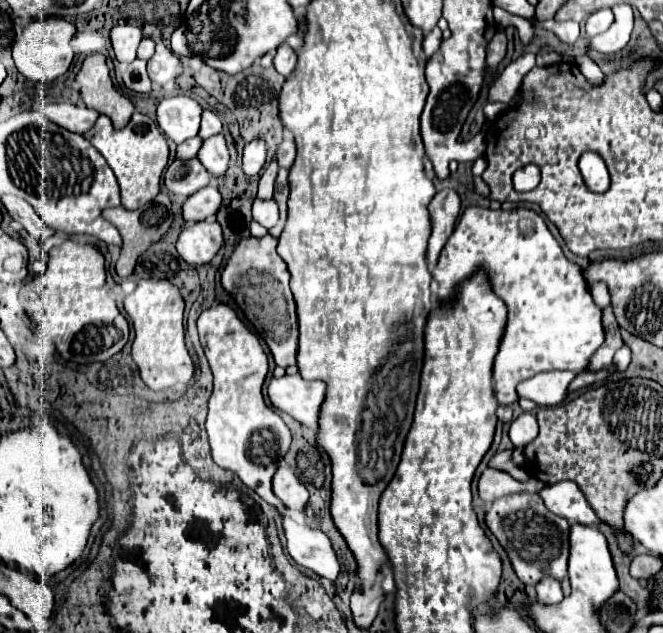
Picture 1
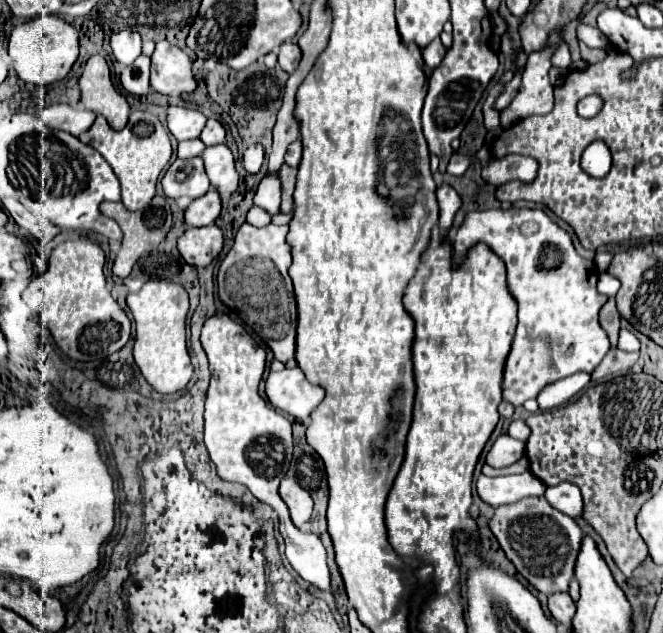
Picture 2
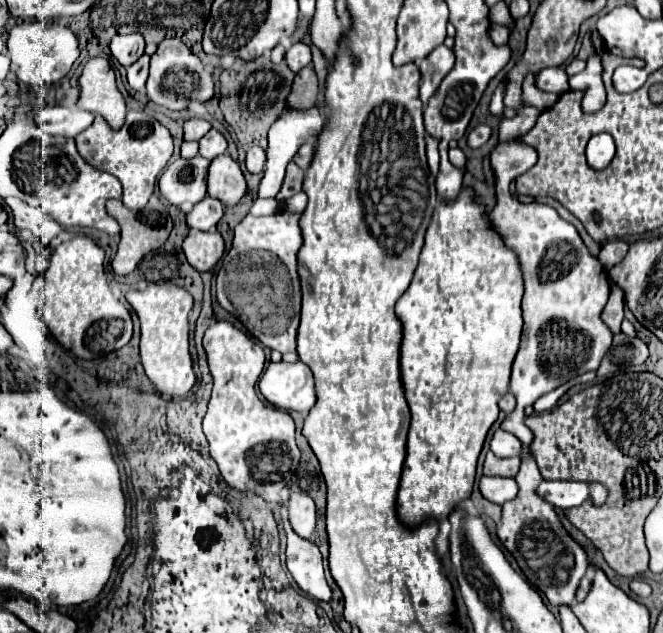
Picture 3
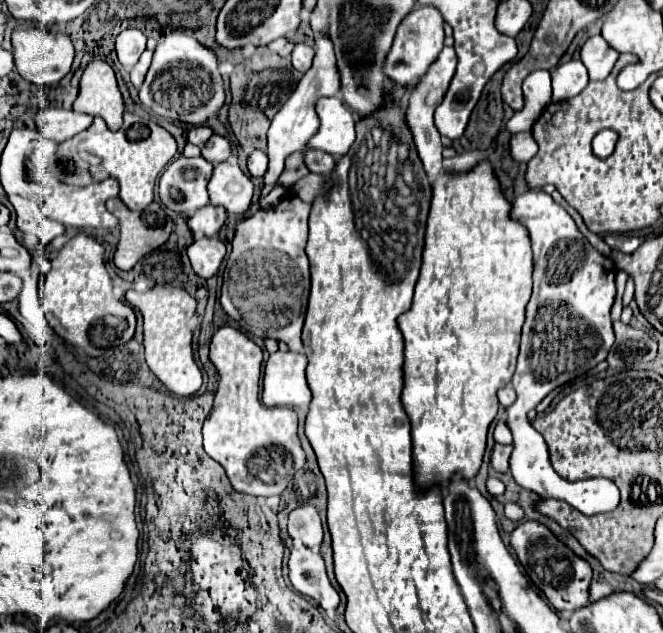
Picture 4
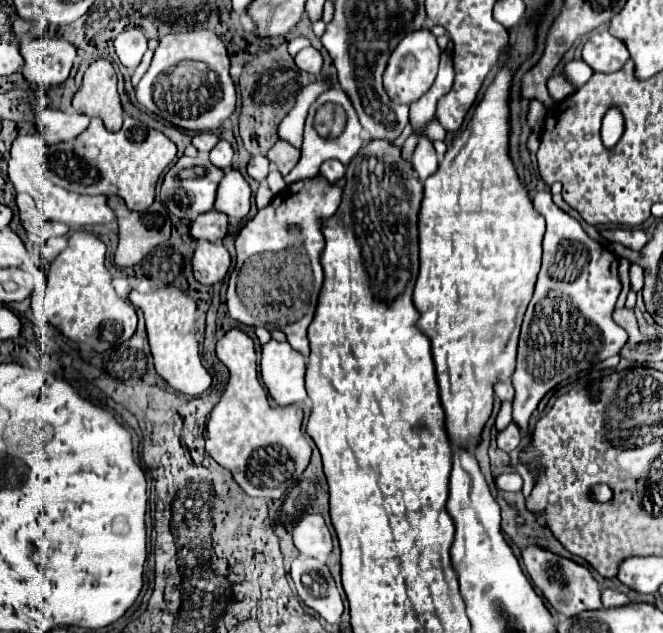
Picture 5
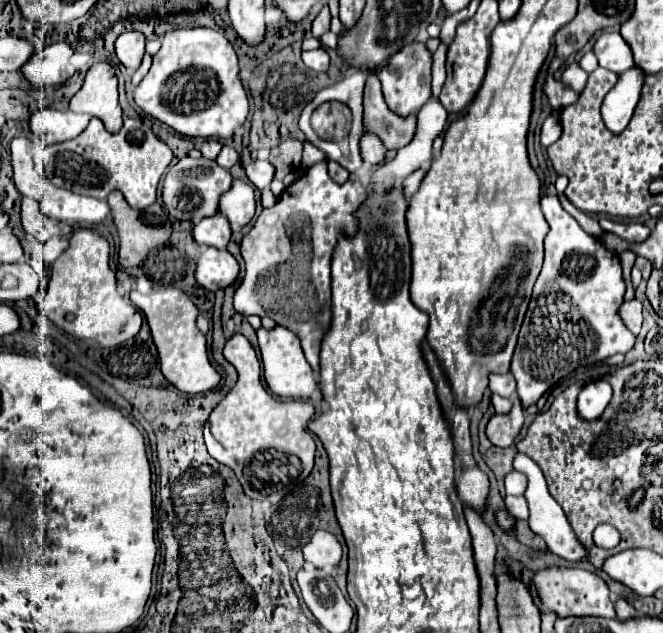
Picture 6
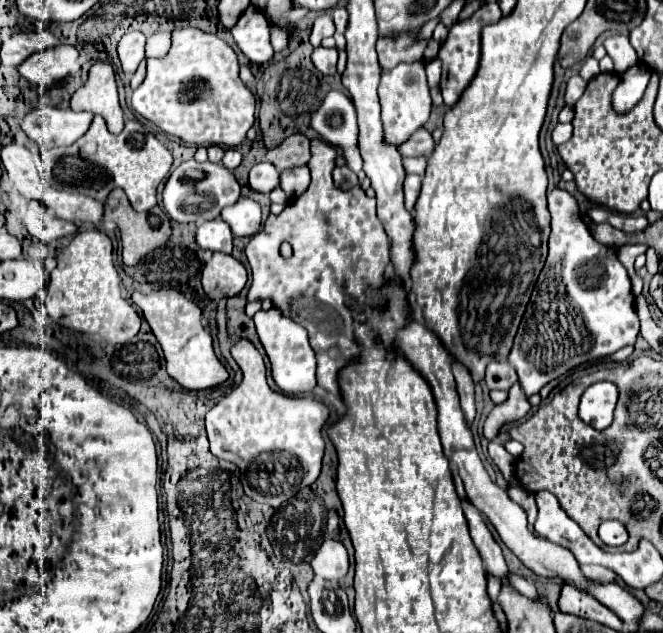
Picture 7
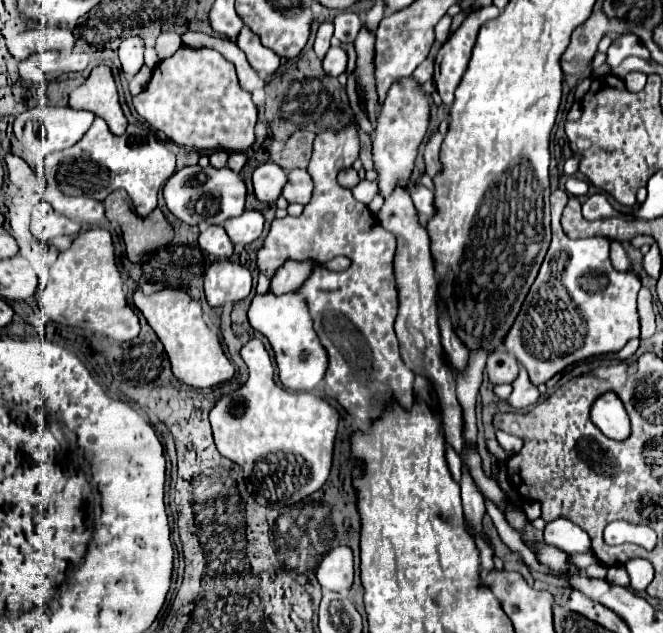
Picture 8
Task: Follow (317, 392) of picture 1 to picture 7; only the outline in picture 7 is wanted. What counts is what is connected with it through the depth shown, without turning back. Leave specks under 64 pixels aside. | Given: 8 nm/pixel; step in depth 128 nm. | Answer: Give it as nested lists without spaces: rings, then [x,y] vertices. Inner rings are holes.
[[[278,308],[260,310],[254,314],[252,320],[256,324],[260,342],[270,358],[272,378],[278,384],[278,388],[286,394],[312,392],[316,386],[316,356],[308,342],[308,332],[300,324],[296,324],[292,318],[286,318]]]

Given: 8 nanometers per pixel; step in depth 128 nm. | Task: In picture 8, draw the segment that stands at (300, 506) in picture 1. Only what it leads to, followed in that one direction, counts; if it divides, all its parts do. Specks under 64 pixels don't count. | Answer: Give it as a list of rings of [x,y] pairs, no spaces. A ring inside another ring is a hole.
[[[348,546],[332,548],[320,562],[316,578],[324,590],[348,592],[354,584],[354,562]]]

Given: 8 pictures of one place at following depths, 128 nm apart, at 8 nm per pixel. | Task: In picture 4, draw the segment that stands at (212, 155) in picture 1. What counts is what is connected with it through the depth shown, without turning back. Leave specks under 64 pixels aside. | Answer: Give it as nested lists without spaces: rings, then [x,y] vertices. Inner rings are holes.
[[[216,164],[212,180],[210,180],[210,202],[214,206],[222,206],[226,208],[228,214],[244,214],[250,208],[250,200],[252,200],[252,192],[254,192],[254,184],[252,180],[240,170],[238,164]]]

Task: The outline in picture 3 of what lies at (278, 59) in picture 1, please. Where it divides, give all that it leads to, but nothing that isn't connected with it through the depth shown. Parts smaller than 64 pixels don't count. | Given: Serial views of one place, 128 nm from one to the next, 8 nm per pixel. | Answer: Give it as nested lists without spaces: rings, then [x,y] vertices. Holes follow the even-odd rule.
[[[304,42],[292,44],[292,48],[286,52],[286,62],[288,62],[290,70],[294,70],[294,72],[298,72],[300,68],[308,66],[312,62],[312,50],[310,50],[310,46],[304,44]]]

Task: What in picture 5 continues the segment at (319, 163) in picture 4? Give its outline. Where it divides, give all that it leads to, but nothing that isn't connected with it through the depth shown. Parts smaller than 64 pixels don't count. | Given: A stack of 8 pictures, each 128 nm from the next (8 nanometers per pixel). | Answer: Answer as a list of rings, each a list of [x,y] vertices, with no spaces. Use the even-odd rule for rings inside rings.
[[[326,160],[326,164],[322,164],[320,168],[320,174],[326,176],[330,182],[336,182],[344,176],[344,166],[338,160]]]

